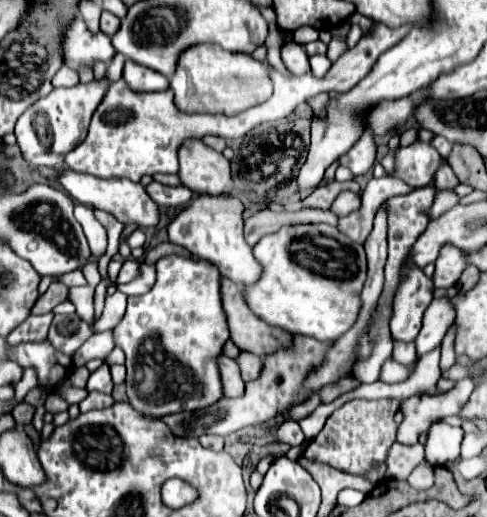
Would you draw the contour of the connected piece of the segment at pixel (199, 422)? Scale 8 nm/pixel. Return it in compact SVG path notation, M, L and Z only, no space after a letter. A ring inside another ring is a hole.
M292 335L290 347L280 347L276 353L264 357L260 375L254 381L246 381L244 395L236 399L222 397L220 403L214 403L206 409L168 415L164 417L164 423L168 423L174 435L184 435L184 437L200 437L202 433L216 433L226 437L246 425L266 423L276 415L282 415L290 403L304 403L308 399L308 393L304 391L304 381L312 371L316 371L324 363L326 353L332 345L334 341L324 343L318 339L306 339L306 335Z

